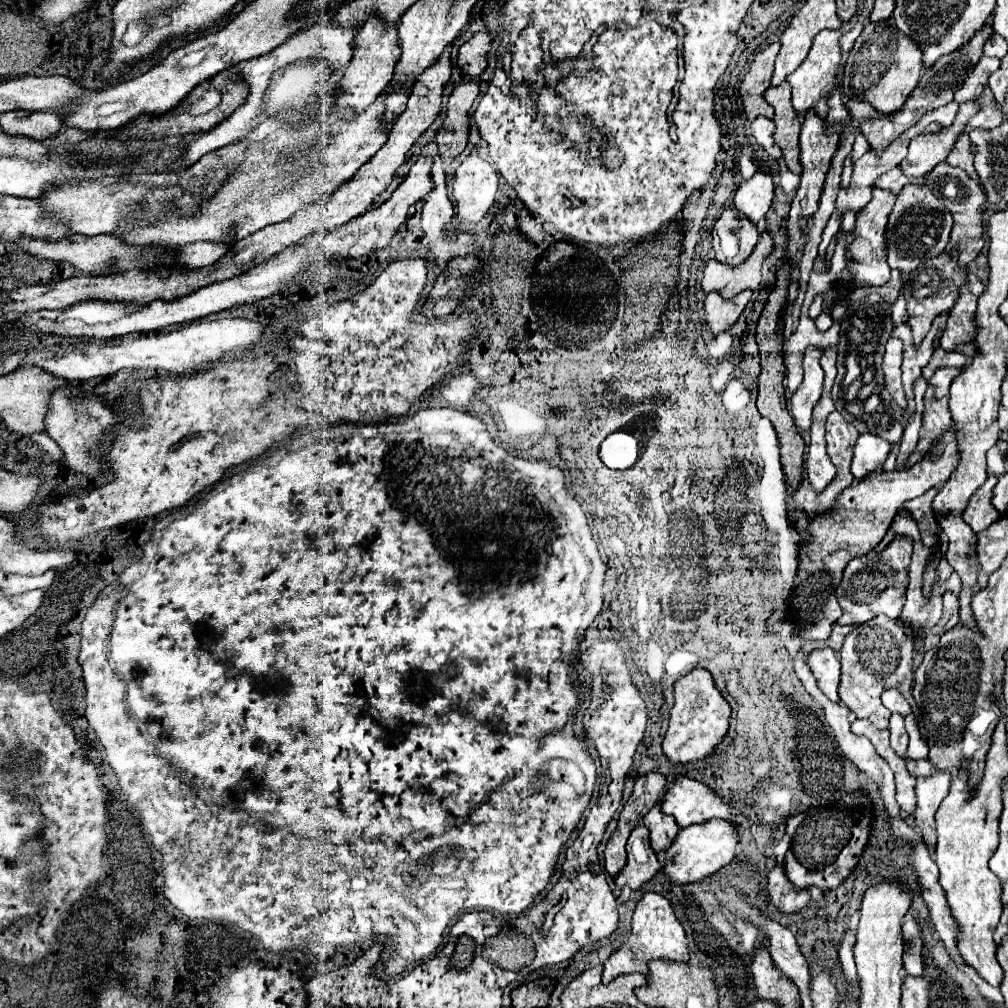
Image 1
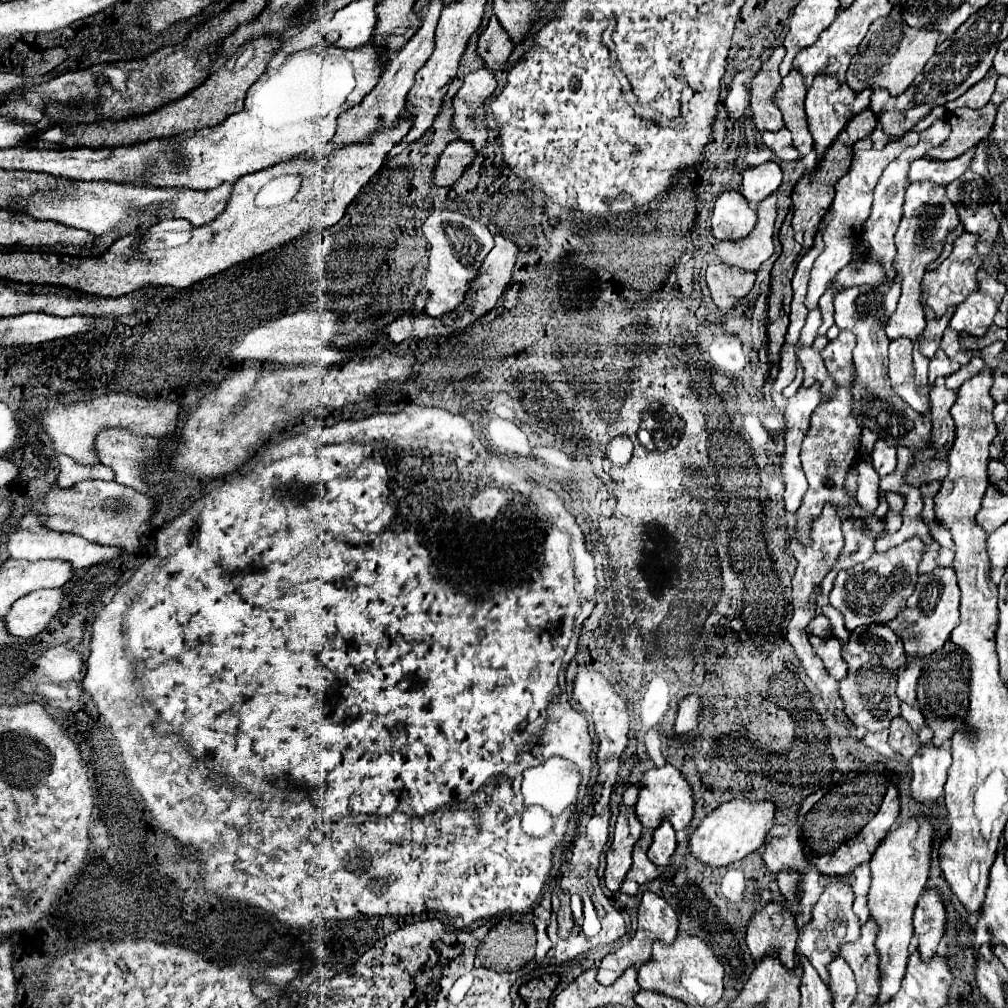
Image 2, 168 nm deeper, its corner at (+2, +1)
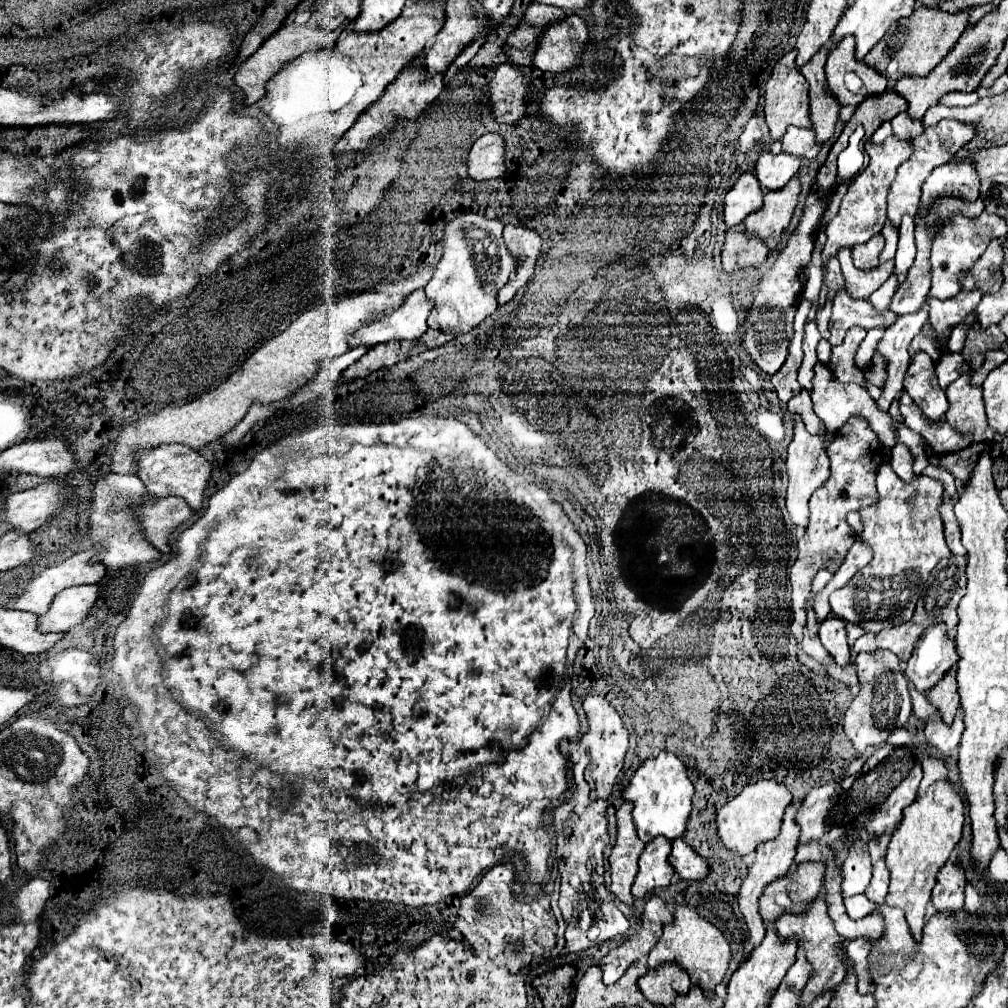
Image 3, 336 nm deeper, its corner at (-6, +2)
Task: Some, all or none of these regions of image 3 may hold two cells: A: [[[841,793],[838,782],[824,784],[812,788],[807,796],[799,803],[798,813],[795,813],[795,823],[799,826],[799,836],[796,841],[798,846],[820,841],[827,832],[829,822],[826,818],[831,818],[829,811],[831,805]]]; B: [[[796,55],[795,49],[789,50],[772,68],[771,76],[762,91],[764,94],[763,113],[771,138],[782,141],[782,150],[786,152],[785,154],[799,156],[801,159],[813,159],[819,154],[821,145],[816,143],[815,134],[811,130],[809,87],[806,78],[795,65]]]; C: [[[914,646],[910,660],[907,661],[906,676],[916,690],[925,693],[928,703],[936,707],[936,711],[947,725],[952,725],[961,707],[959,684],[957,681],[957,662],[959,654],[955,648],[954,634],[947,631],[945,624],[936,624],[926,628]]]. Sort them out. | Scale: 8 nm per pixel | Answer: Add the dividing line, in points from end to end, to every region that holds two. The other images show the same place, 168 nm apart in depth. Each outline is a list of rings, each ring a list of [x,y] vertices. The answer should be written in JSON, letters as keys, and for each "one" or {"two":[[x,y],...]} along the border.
{"A":"one","B":{"two":[[810,129],[791,125],[781,139]]},"C":{"two":[[956,665],[954,664],[925,693]]}}

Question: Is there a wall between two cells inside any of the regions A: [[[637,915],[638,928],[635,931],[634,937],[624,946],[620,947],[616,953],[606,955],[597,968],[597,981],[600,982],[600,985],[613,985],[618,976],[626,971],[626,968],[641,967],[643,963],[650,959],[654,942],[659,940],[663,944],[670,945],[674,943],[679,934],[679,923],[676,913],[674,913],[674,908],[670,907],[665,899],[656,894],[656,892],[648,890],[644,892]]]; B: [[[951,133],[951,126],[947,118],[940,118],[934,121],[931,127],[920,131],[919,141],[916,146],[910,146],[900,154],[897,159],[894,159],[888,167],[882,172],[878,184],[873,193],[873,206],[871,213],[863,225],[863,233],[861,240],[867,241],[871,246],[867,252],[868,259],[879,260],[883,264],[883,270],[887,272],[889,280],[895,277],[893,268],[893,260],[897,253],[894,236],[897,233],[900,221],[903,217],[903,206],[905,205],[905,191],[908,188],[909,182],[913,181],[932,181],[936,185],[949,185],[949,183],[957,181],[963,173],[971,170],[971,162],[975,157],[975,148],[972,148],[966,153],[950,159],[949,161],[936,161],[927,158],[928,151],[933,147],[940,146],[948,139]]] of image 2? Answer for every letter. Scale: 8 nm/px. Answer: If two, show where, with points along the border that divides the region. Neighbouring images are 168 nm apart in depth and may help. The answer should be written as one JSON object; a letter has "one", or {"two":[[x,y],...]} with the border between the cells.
{"A":"one","B":{"two":[[925,157],[915,159],[910,164],[907,175],[909,181]]}}

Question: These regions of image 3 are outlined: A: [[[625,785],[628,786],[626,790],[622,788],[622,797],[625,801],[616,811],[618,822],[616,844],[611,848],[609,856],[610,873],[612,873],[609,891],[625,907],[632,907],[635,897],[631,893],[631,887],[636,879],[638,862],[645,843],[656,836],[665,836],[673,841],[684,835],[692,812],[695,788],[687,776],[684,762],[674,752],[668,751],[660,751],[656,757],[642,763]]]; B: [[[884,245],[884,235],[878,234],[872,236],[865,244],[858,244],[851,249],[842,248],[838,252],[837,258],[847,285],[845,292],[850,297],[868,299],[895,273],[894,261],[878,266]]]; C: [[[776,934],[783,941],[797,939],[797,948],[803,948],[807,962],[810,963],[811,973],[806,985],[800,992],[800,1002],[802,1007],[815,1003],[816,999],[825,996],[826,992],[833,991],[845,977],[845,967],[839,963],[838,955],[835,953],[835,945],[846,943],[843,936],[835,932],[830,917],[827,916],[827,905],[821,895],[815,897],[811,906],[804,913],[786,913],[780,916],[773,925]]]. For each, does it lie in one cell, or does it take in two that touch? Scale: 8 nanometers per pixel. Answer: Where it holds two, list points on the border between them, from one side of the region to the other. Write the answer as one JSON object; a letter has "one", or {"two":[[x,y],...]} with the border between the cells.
{"A":{"two":[[625,800],[628,799],[633,804],[631,815],[634,830],[644,843]]},"B":{"two":[[851,249],[851,260],[859,269],[872,269],[877,266]]},"C":"one"}

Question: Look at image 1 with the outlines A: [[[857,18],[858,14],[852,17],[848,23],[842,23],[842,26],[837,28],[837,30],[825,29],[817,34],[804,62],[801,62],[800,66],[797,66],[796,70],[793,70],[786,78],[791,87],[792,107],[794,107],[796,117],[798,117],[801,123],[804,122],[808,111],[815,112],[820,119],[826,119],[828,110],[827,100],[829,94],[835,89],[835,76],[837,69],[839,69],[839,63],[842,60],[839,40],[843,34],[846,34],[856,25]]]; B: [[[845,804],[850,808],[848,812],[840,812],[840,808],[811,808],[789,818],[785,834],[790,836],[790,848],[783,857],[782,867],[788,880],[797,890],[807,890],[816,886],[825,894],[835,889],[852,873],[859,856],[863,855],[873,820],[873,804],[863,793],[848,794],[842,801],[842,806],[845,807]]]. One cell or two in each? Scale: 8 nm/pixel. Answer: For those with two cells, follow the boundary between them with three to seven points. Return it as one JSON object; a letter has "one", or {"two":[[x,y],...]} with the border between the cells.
{"A":"one","B":"one"}

